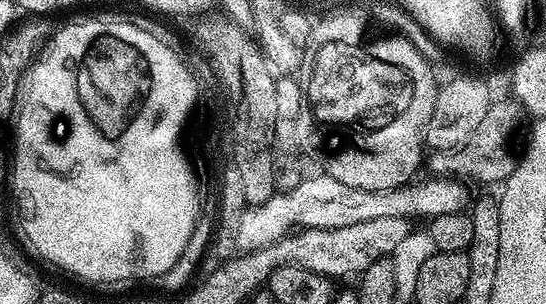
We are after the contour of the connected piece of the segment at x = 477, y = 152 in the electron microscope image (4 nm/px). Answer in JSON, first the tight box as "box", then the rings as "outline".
{"box":[430,100,524,185],"outline":[[[495,100],[490,106],[488,115],[484,115],[480,127],[472,131],[472,135],[467,139],[465,145],[460,149],[449,151],[438,151],[433,154],[430,161],[431,174],[447,175],[454,179],[467,179],[472,177],[476,181],[483,181],[490,185],[493,181],[505,183],[512,175],[515,162],[510,161],[510,140],[514,137],[514,132],[518,129],[518,124],[524,118],[524,109],[517,100],[510,101]]]}

